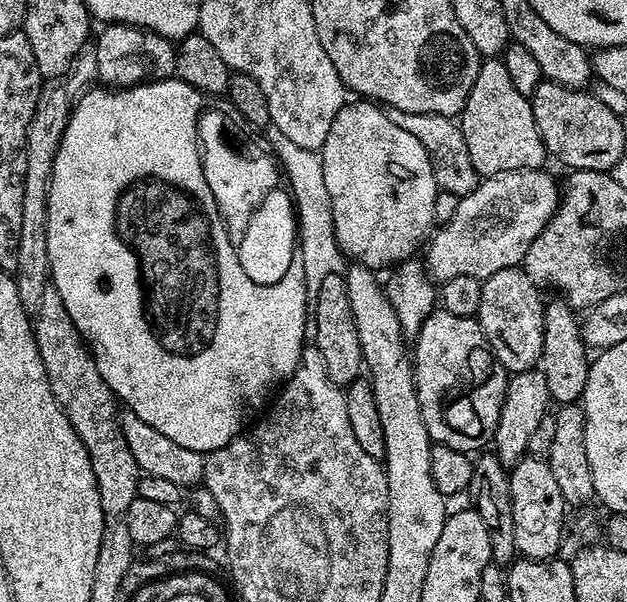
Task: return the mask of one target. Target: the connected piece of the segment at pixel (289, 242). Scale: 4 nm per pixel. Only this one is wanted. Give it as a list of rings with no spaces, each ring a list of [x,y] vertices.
[[[274,188],[261,199],[236,246],[241,268],[255,283],[276,284],[284,277],[297,250],[297,216],[293,198],[285,188]]]

